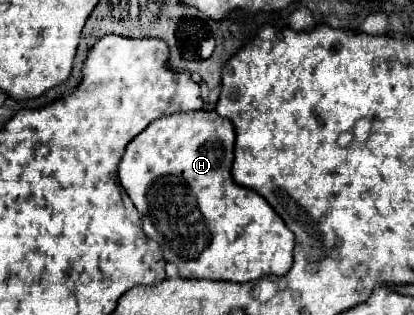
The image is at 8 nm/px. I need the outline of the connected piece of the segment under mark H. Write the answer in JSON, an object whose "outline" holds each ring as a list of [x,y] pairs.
{"outline":[[[197,110],[197,112],[179,112],[179,114],[171,114],[171,116],[163,116],[159,120],[155,120],[145,132],[141,132],[139,136],[135,136],[129,146],[123,150],[121,162],[119,162],[119,180],[121,186],[127,190],[129,198],[133,200],[135,208],[141,214],[141,226],[143,232],[147,234],[147,238],[155,240],[167,262],[177,264],[179,268],[179,276],[181,278],[209,278],[209,280],[229,280],[229,282],[249,282],[249,280],[257,280],[269,274],[285,274],[291,264],[293,264],[293,248],[295,248],[295,236],[293,232],[285,226],[285,222],[279,218],[279,214],[265,202],[265,198],[261,198],[257,192],[249,190],[247,186],[239,186],[233,182],[231,174],[229,174],[229,162],[233,162],[233,144],[235,144],[235,130],[233,124],[227,118],[221,118],[215,110]]]}

